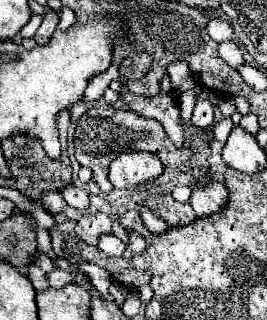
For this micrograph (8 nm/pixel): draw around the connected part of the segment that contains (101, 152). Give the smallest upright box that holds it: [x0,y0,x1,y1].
[74,107,192,193]

